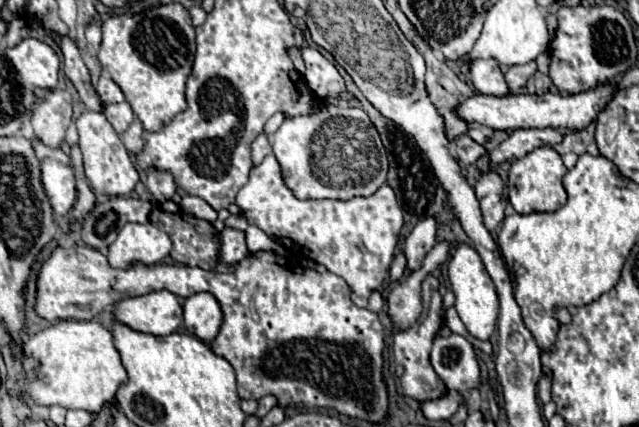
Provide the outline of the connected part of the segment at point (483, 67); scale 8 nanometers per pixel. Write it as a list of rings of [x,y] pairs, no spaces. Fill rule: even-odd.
[[[474,59],[470,63],[470,81],[476,91],[484,95],[504,97],[510,93],[504,75],[494,59]]]

